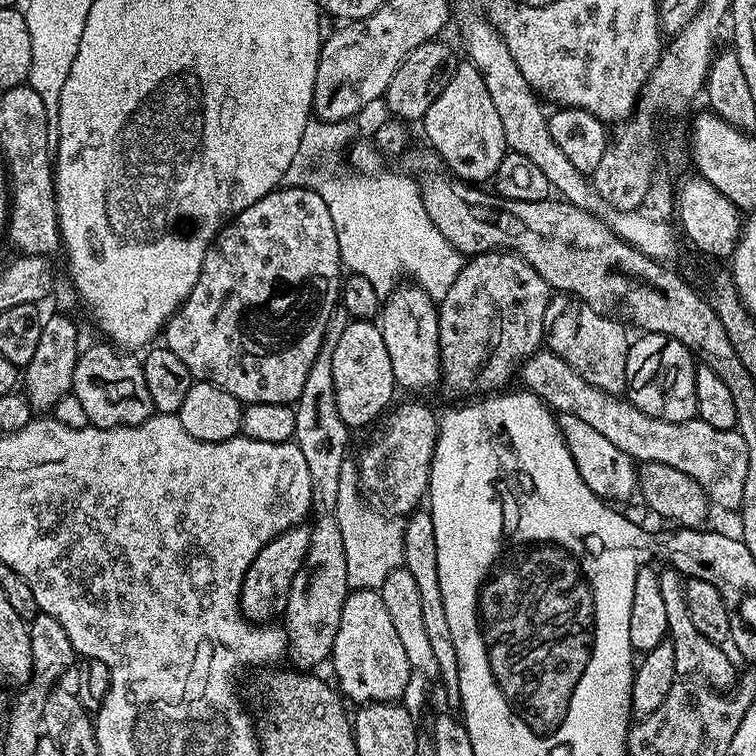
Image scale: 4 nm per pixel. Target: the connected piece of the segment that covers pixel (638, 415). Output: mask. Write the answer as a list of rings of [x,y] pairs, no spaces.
[[[547,348],[524,360],[518,369],[518,380],[553,412],[586,422],[590,430],[598,430],[602,438],[607,438],[612,445],[618,446],[618,450],[631,456],[633,461],[645,464],[662,462],[666,466],[674,466],[674,470],[690,474],[690,478],[694,478],[694,482],[702,486],[715,507],[717,504],[720,508],[739,509],[742,490],[746,490],[748,465],[746,442],[742,442],[740,432],[718,430],[699,418],[682,422],[666,422],[662,418],[654,418],[638,410],[638,406],[634,406],[631,400],[610,396],[602,389],[590,386],[590,382],[586,382],[582,374],[571,369],[570,365],[562,362],[562,358],[558,358],[558,354]]]

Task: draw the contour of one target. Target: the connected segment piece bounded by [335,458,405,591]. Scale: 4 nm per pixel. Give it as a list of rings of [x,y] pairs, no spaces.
[[[346,458],[342,462],[335,512],[346,551],[347,584],[351,591],[378,590],[394,569],[404,565],[404,528],[398,522],[397,524],[380,522],[372,511],[364,508],[360,496],[362,497],[362,489],[359,485],[359,465],[353,459]]]

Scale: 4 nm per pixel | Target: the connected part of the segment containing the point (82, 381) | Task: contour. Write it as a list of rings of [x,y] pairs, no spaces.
[[[103,343],[92,344],[80,352],[74,366],[71,393],[82,402],[88,423],[93,428],[121,428],[146,422],[146,418],[153,416],[154,409],[141,361],[111,343]]]

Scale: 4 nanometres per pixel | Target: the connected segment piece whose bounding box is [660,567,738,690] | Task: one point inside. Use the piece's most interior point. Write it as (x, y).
(695, 656)

